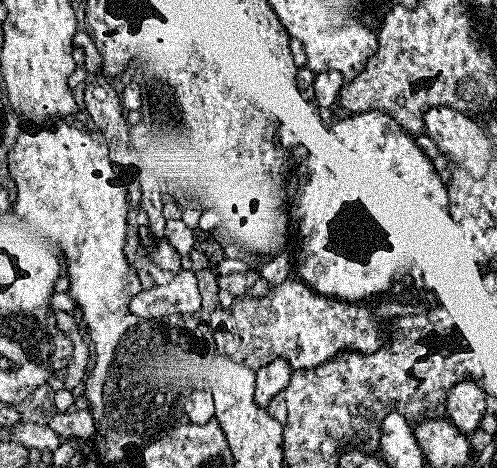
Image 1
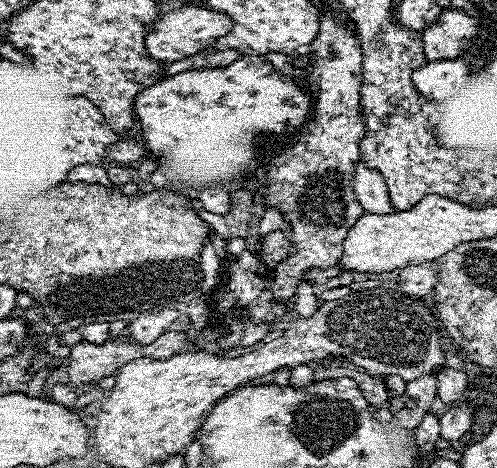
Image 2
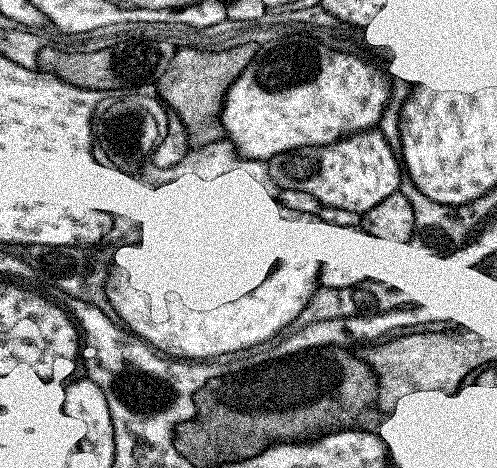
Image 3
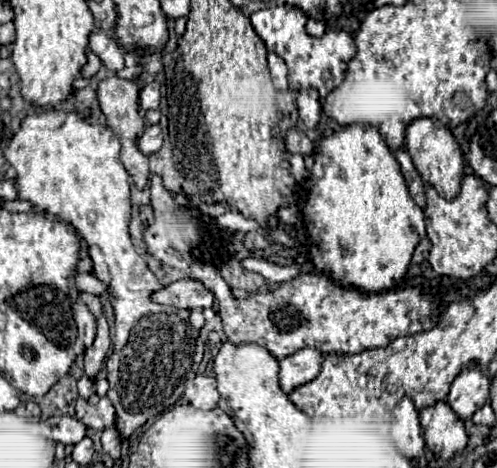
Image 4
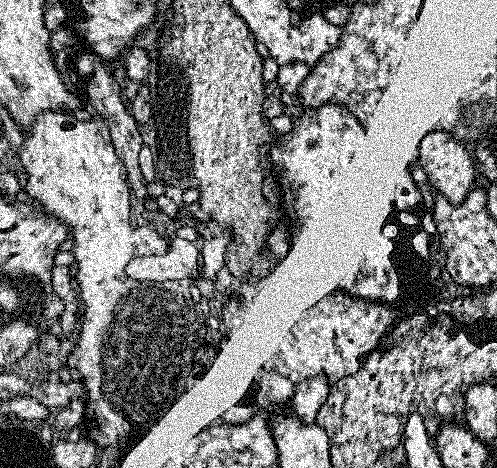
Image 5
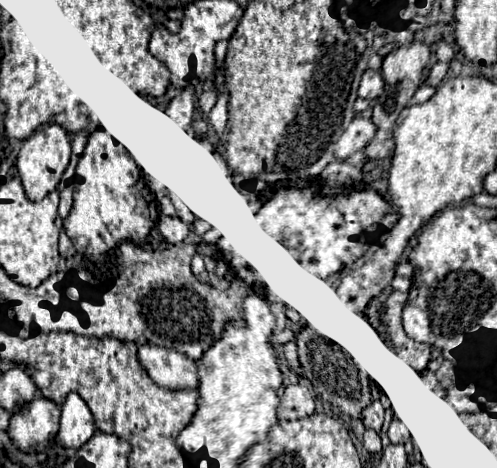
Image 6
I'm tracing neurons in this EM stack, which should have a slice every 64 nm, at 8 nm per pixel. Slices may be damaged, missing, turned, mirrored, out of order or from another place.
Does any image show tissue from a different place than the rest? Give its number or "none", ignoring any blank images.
3

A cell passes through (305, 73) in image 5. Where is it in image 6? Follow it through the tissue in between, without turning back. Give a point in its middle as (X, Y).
(178, 114)

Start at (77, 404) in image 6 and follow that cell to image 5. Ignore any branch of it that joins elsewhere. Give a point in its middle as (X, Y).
(421, 456)

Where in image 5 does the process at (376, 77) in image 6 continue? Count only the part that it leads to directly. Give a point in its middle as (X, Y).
(137, 61)

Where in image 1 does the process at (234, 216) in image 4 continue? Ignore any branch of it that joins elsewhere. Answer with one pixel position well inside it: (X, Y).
(212, 219)

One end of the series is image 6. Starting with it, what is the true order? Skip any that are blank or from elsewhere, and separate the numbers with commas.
6, 2, 4, 1, 5

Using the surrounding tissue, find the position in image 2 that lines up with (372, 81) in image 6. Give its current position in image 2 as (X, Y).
(94, 335)

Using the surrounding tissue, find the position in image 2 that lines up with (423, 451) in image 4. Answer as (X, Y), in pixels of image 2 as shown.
(469, 60)

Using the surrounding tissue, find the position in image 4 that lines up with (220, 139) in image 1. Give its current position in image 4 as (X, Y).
(233, 137)

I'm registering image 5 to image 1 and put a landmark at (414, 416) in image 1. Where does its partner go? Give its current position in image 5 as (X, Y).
(433, 417)

